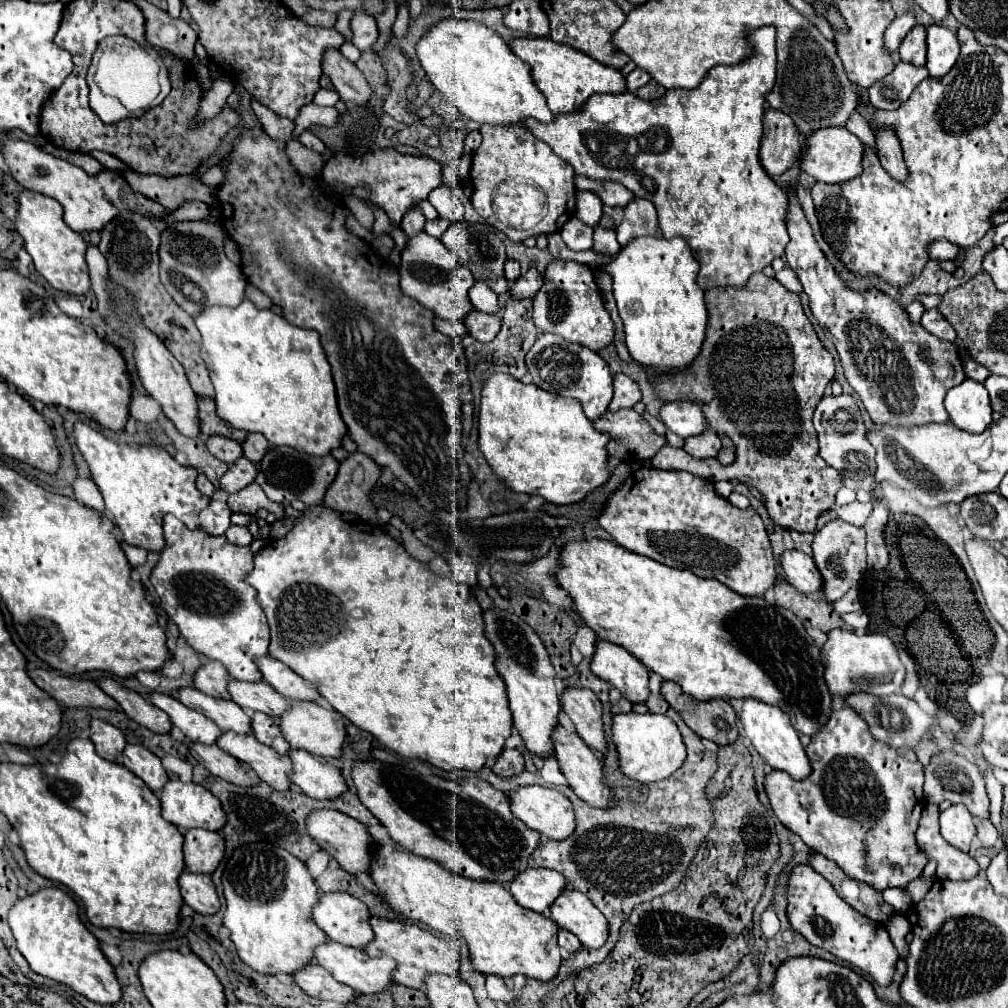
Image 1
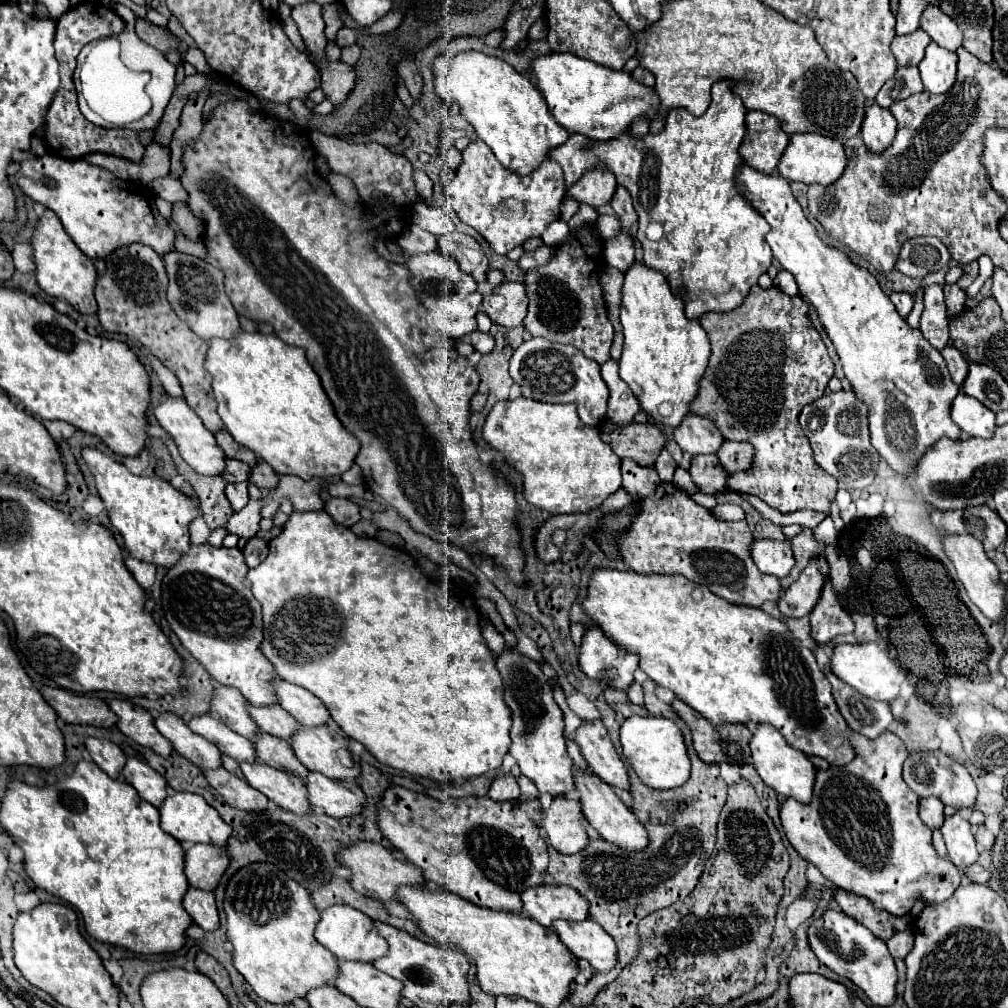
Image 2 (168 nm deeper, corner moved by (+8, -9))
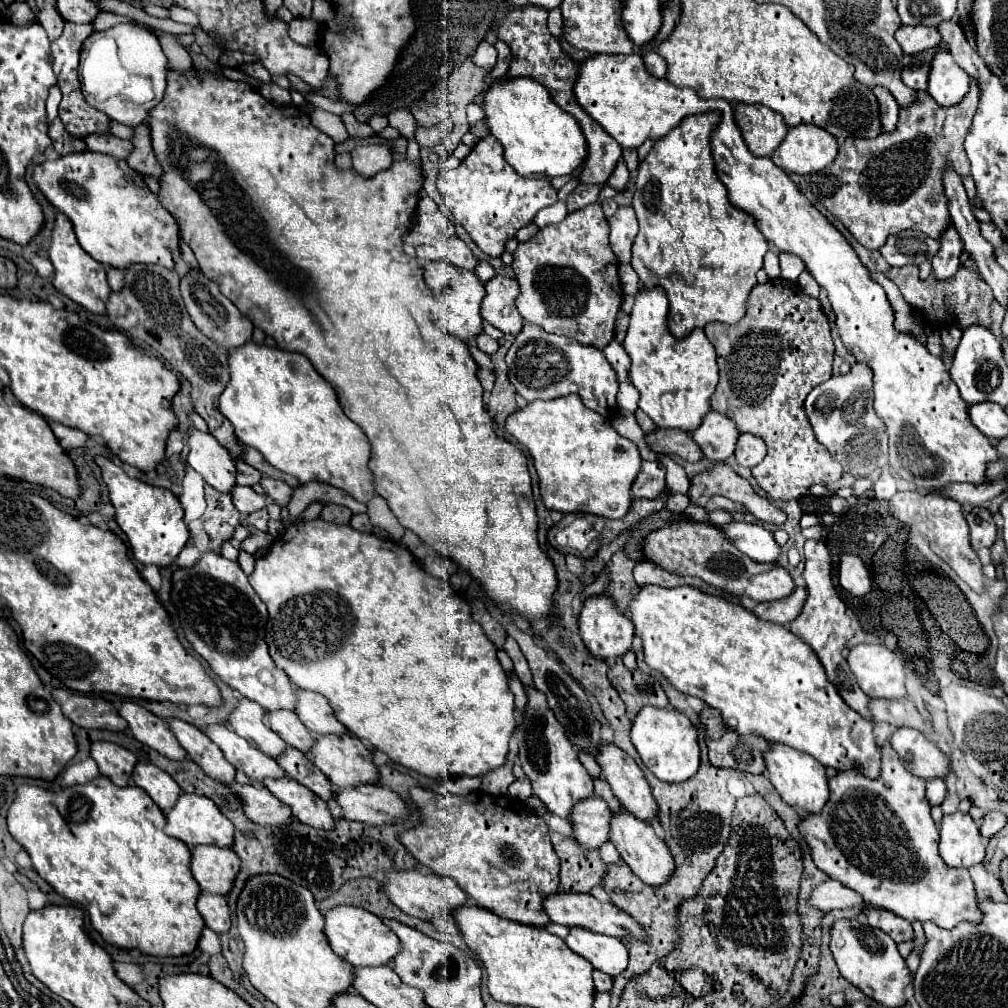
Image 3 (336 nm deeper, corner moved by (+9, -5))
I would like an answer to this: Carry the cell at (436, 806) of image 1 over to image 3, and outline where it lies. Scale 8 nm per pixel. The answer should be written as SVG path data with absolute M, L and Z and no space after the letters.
M413 788L411 798L423 814L423 824L403 832L399 840L419 860L419 864L441 876L453 878L463 886L463 890L467 890L469 898L477 906L487 908L497 916L539 928L551 922L543 908L543 900L559 892L559 858L549 840L549 828L541 816L535 816L521 800L513 802L511 796L491 796L485 792L453 796Z

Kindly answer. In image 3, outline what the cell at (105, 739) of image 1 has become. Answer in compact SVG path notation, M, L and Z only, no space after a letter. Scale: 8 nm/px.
M95 742L91 746L91 758L97 762L99 772L111 778L111 782L117 786L129 784L133 768L137 764L137 758L133 752L111 742Z

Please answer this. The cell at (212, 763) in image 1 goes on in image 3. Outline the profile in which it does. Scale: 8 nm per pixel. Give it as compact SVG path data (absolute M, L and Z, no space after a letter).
M237 782L229 784L231 790L235 790L243 802L243 810L247 814L247 818L251 818L253 822L261 824L261 826L285 826L293 822L293 814L291 810L277 800L265 786L257 788L257 786L241 786Z

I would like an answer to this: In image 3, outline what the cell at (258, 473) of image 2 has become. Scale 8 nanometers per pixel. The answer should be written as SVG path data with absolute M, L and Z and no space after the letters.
M265 476L265 478L261 480L261 486L263 486L265 494L267 494L277 506L285 508L285 506L289 504L293 490L291 490L283 480L273 480L273 478L267 478L267 476Z

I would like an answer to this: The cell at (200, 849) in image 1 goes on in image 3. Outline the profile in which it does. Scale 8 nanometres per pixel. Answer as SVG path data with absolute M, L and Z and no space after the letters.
M197 846L191 856L191 870L203 892L229 894L239 874L241 860L231 848Z

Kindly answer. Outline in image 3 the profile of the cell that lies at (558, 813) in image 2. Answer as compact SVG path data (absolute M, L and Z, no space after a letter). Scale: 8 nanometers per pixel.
M587 798L573 808L573 836L585 848L601 848L609 840L611 810L603 798Z

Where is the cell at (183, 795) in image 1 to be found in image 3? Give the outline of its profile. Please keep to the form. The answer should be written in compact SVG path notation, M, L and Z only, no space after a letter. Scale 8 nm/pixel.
M181 794L179 802L167 814L167 826L165 826L165 834L185 842L189 848L199 846L199 844L213 844L213 846L229 848L233 844L233 830L235 826L229 822L229 818L225 818L219 812L215 802L197 794Z

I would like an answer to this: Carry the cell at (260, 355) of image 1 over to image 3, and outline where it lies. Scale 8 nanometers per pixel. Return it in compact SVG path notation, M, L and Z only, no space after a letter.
M247 342L229 354L229 370L231 380L219 398L219 410L235 426L235 436L241 444L259 450L271 466L299 478L302 485L319 480L345 490L357 502L369 502L375 496L373 474L367 466L371 444L363 430L343 414L333 386L313 368L309 358L281 348Z

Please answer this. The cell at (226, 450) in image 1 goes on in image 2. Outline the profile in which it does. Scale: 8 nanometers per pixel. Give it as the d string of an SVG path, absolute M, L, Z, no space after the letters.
M226 458L226 468L224 472L220 474L226 482L242 482L248 478L248 470L250 466L240 462L240 460L232 460L232 458Z

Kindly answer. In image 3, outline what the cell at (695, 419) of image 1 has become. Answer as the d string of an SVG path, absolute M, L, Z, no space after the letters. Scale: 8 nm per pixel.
M711 412L691 436L711 462L723 462L735 452L739 430L725 414Z

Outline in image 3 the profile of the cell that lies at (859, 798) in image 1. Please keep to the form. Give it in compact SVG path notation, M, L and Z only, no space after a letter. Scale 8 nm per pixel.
M889 742L881 748L881 776L877 780L863 778L857 770L839 772L829 780L831 798L823 814L809 814L801 820L799 830L805 834L813 860L829 878L859 892L873 908L885 908L909 922L935 922L941 928L953 928L959 922L979 924L983 914L977 904L975 884L967 868L951 868L939 856L939 830L929 814L925 796L925 780L905 770Z

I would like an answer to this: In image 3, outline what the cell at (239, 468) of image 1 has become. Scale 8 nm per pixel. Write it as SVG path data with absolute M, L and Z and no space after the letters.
M237 486L237 488L231 492L231 496L233 496L235 508L237 508L241 514L253 514L253 512L265 508L265 504L267 504L267 498L265 498L265 496L255 494L255 492L253 492L251 488L247 488L247 486Z

